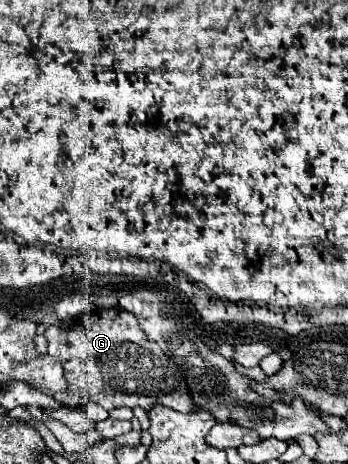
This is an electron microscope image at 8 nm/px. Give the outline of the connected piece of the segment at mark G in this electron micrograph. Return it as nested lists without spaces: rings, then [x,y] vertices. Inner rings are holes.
[[[111,307],[111,309],[93,309],[87,311],[81,321],[73,323],[71,329],[63,329],[59,325],[49,325],[45,331],[45,337],[49,341],[49,355],[53,355],[65,371],[67,389],[65,393],[55,393],[53,399],[59,401],[63,407],[85,407],[87,403],[99,403],[107,411],[115,407],[143,407],[153,409],[155,405],[165,405],[181,413],[195,413],[199,407],[193,403],[189,387],[185,381],[181,381],[179,367],[153,343],[145,337],[145,333],[137,327],[137,319],[133,313]]]

